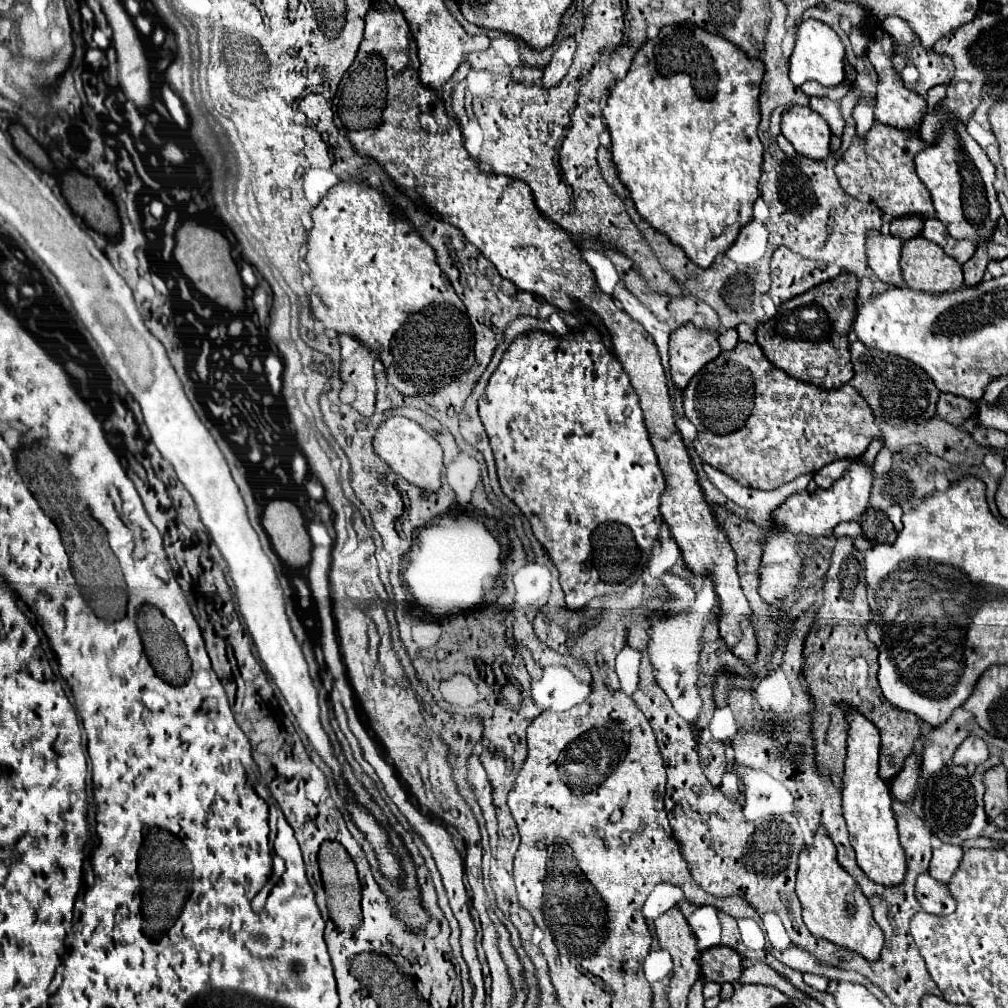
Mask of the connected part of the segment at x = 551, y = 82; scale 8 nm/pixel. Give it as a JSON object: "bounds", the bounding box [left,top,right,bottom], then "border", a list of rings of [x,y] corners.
{"bounds":[543,37,577,87],"border":[[[565,37],[561,39],[557,51],[553,53],[549,65],[543,71],[543,87],[555,87],[559,83],[559,79],[563,79],[567,75],[567,69],[573,61],[573,53],[577,49],[577,41],[575,37]]]}

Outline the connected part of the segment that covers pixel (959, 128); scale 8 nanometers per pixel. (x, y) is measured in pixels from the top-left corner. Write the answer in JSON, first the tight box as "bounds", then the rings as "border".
{"bounds":[915,119,1001,243],"border":[[[951,119],[951,123],[943,127],[943,135],[939,135],[933,145],[925,147],[915,157],[915,167],[921,181],[929,187],[935,213],[939,213],[939,221],[947,227],[951,237],[971,239],[975,243],[991,239],[993,227],[1001,217],[1001,207],[993,187],[995,167],[991,165],[985,151],[977,145],[977,141],[971,139],[965,123]]]}

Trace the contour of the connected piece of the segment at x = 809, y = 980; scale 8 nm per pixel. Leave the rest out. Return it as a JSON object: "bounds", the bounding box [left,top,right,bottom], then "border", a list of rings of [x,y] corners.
{"bounds":[803,973,829,991],"border":[[[803,973],[803,979],[807,985],[811,985],[813,989],[819,989],[819,991],[825,991],[827,985],[829,985],[829,979],[823,977],[823,975],[813,975],[813,973]]]}

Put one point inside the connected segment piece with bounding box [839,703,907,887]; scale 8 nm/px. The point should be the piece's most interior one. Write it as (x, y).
(867, 809)

